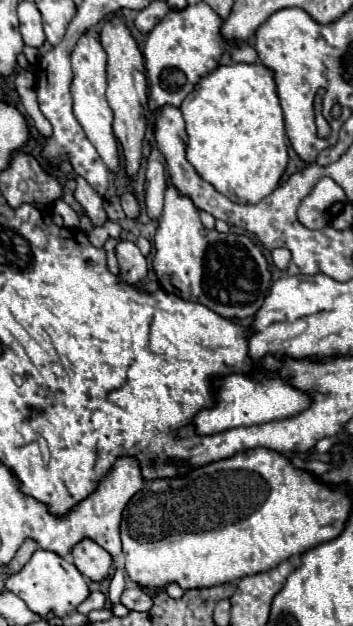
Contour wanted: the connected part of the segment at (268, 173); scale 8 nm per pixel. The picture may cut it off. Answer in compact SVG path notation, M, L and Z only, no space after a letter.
M232 63L216 67L212 73L200 79L198 91L192 97L184 99L180 111L184 115L188 133L186 159L196 169L196 173L216 191L220 191L234 203L258 203L278 187L288 163L284 141L284 113L278 101L274 77L264 65Z

